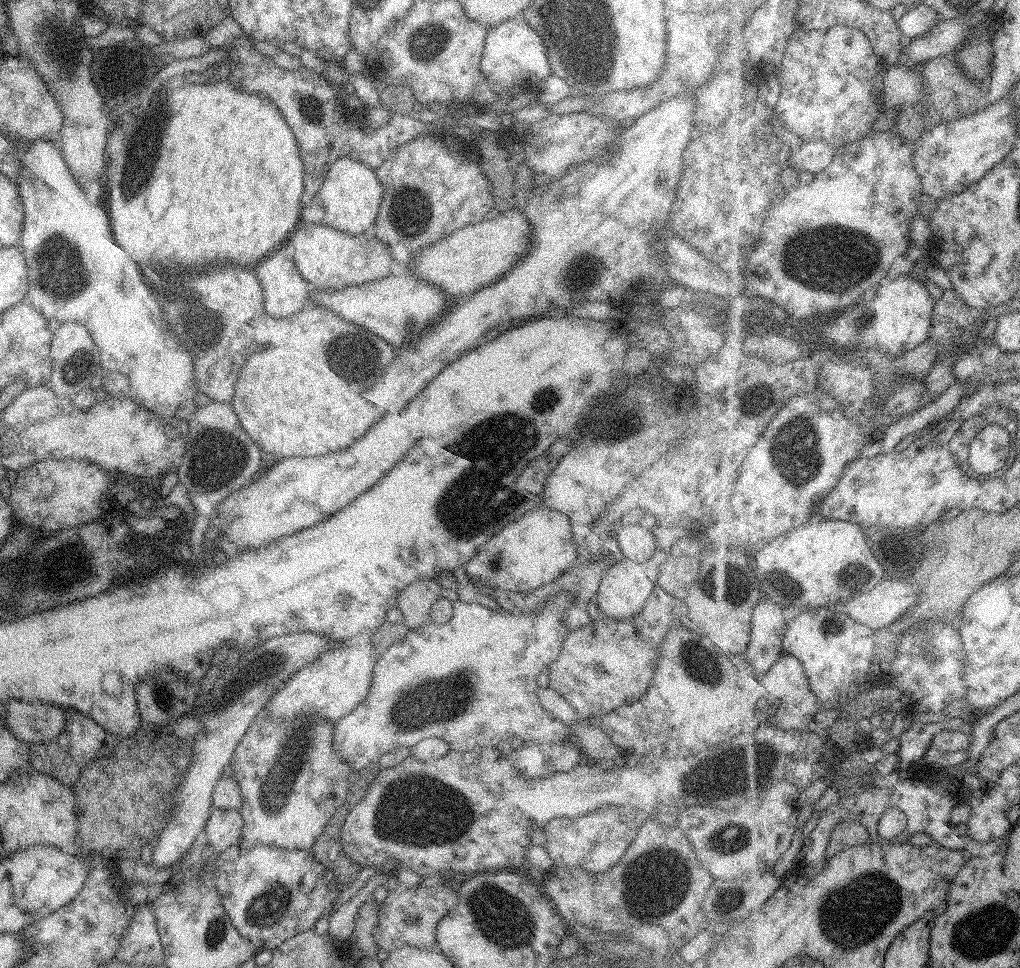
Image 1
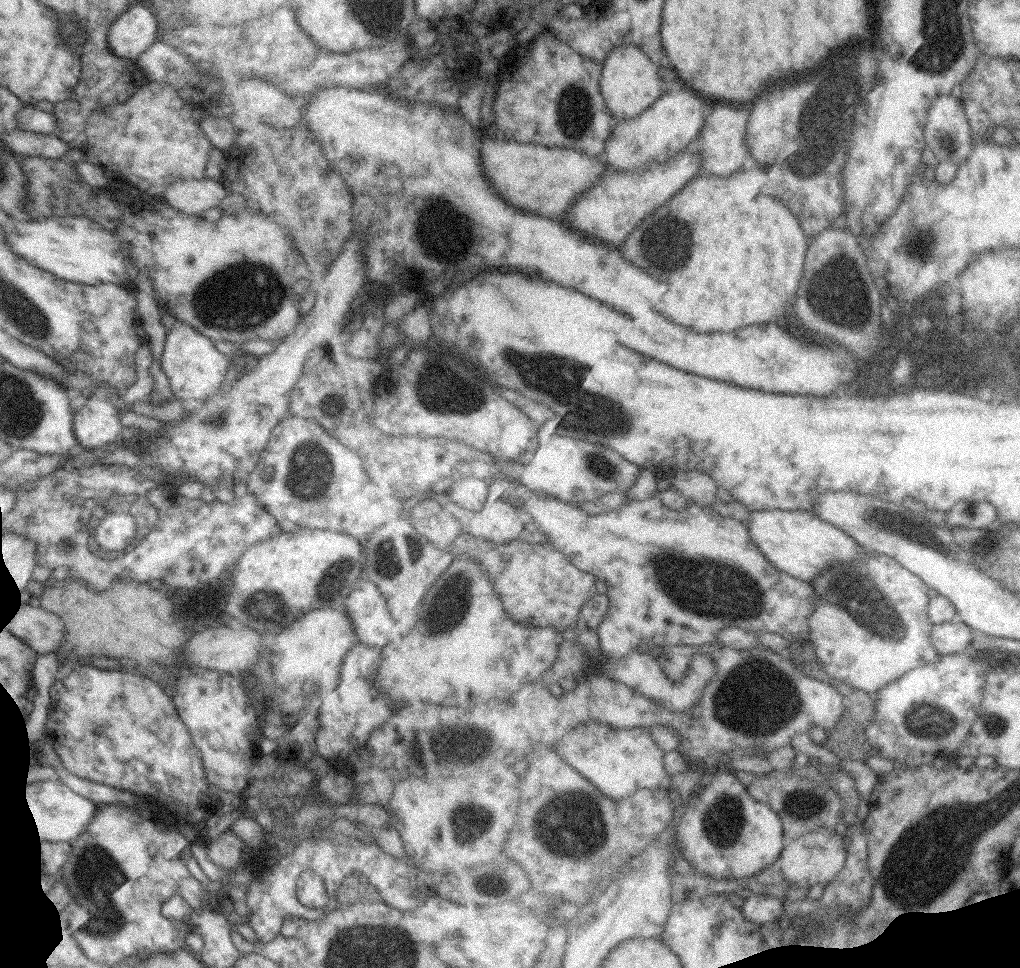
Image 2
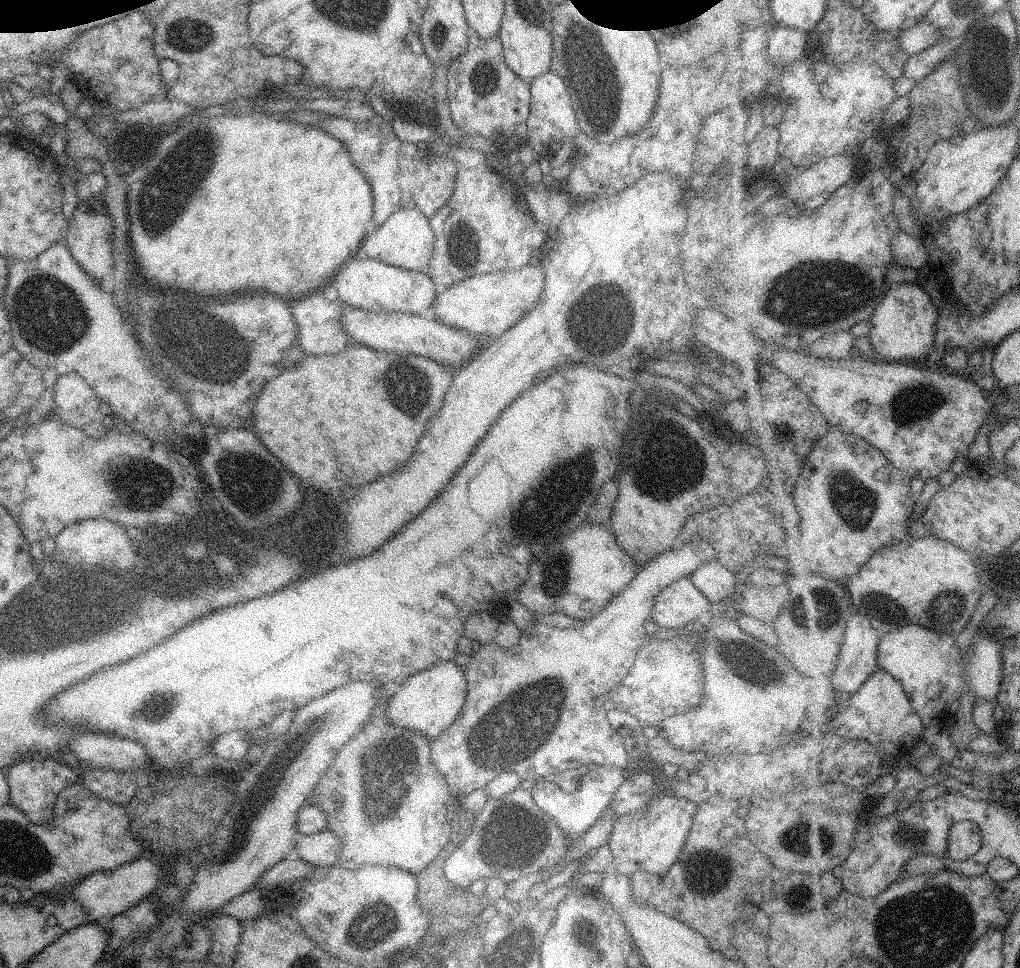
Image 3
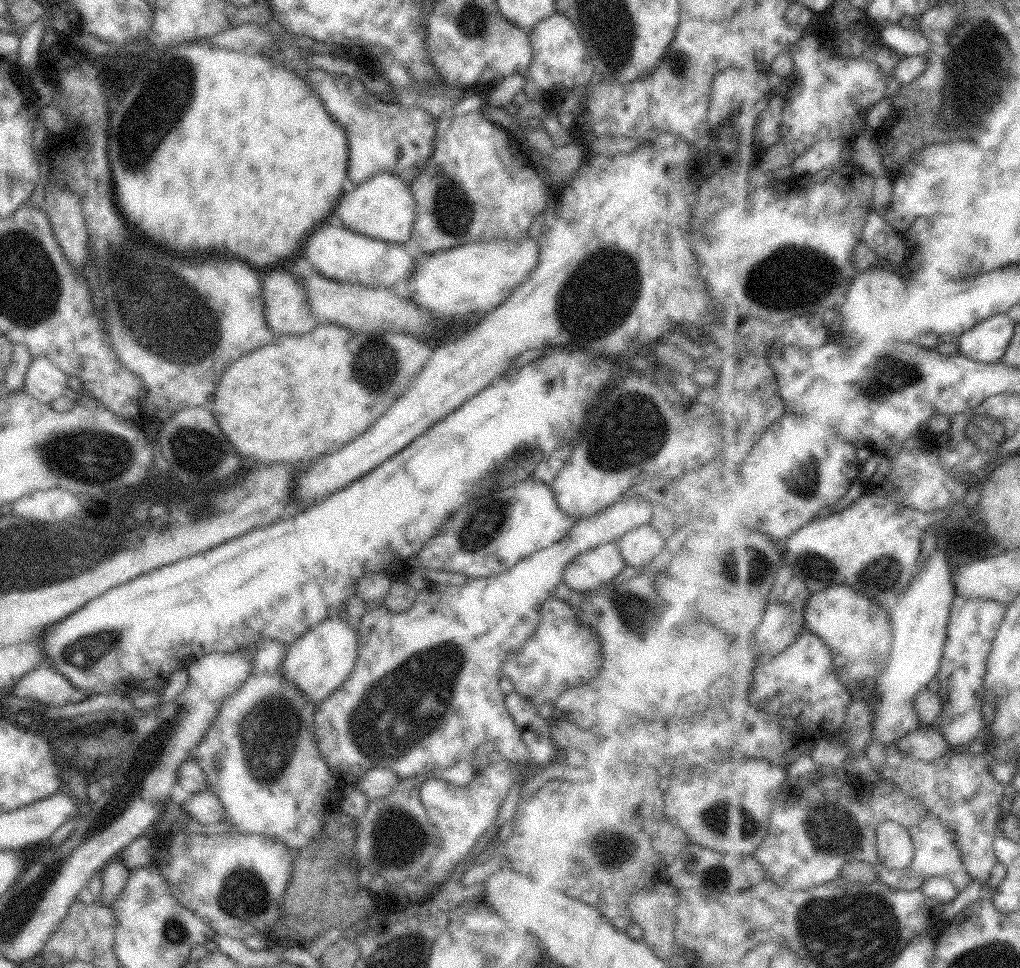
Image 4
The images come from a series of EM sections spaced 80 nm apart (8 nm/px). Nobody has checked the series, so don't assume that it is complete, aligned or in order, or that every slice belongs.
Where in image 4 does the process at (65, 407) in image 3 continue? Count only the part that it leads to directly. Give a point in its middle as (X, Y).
(44, 381)

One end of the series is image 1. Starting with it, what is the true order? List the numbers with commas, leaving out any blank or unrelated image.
1, 2, 3, 4

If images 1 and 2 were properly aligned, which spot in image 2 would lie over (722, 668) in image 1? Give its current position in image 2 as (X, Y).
(422, 628)

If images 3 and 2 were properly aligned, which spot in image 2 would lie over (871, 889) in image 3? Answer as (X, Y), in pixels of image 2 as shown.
(408, 904)

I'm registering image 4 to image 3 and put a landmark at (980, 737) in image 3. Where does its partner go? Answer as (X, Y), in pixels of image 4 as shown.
(917, 721)

